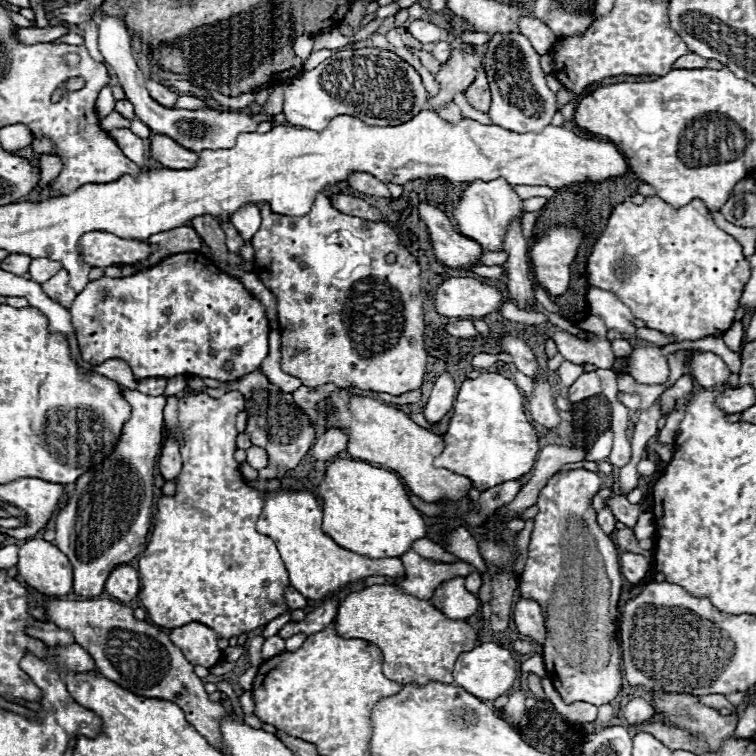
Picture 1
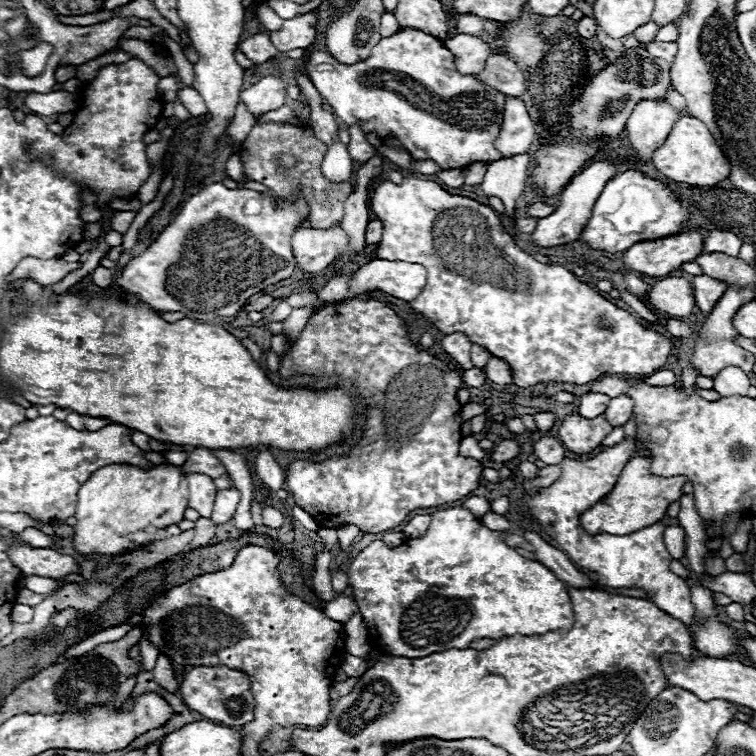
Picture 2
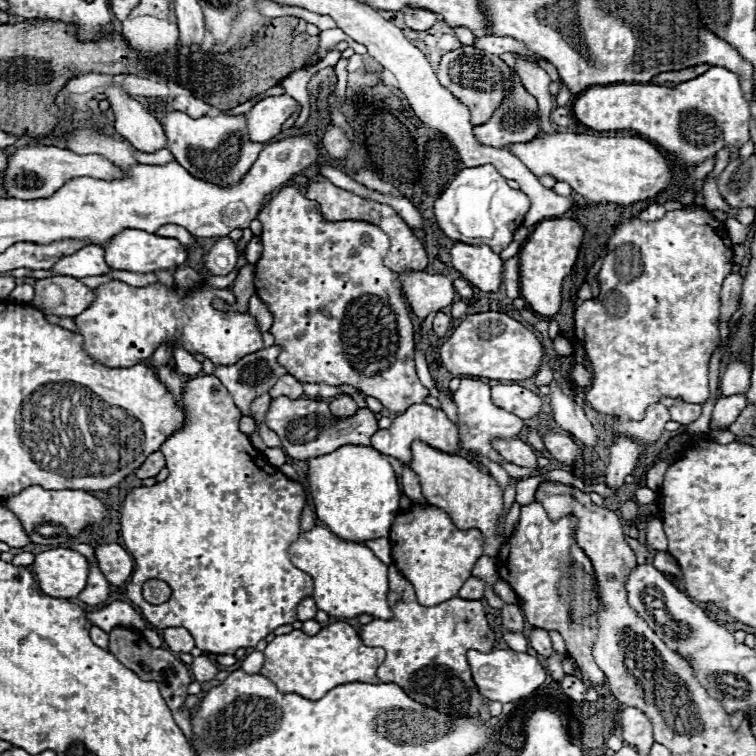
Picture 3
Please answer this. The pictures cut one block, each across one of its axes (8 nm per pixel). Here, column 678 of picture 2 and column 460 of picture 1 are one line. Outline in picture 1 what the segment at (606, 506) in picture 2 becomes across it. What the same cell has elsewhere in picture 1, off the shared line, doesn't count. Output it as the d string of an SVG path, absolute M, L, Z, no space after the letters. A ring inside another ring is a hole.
M324 384L318 388L300 386L294 394L294 402L306 412L310 422L318 428L342 428L348 430L348 448L346 452L362 462L382 464L402 476L408 488L426 502L438 502L442 498L460 500L466 496L470 480L466 476L458 476L446 468L434 466L434 458L442 452L444 442L442 436L420 428L408 414L396 410L380 400L358 396L352 388L336 388L332 384Z

